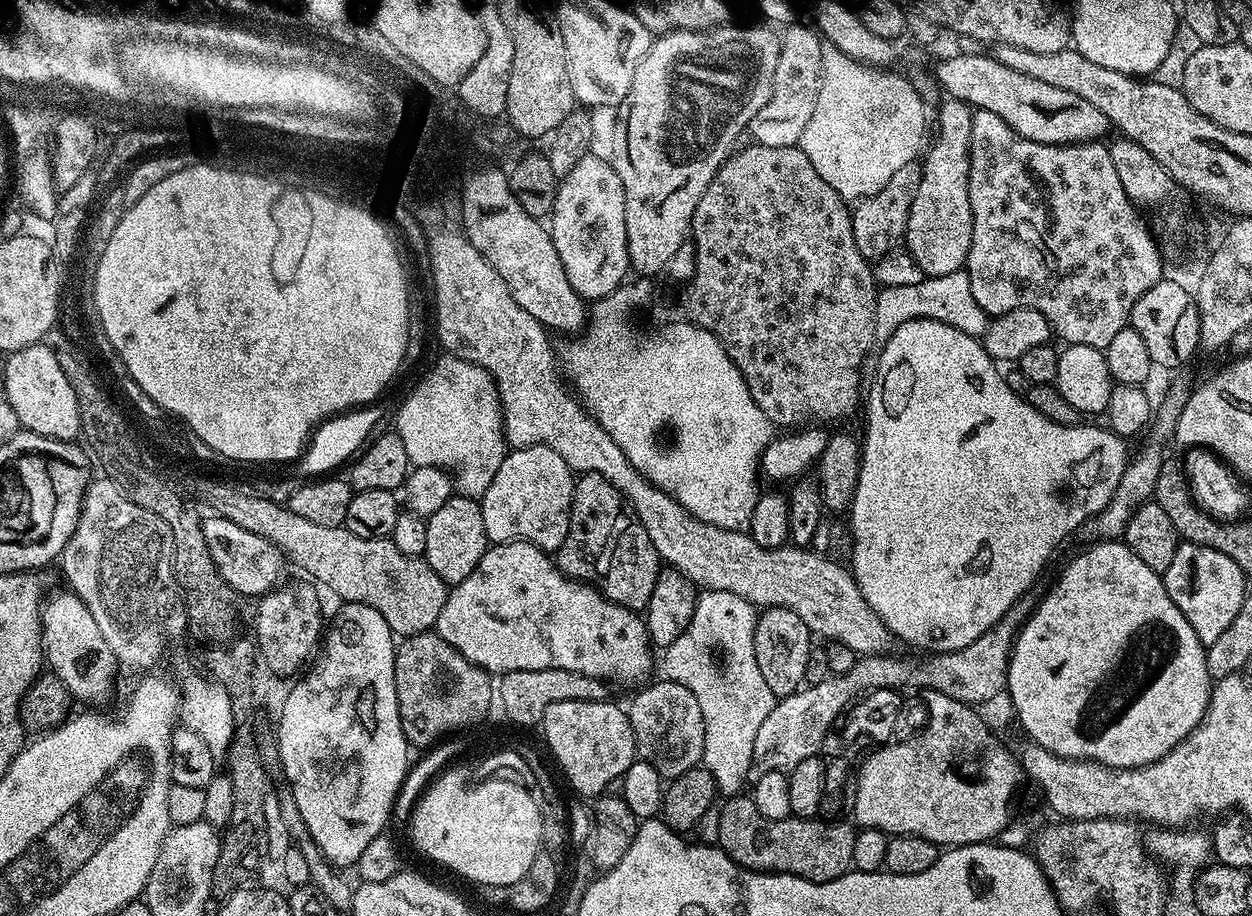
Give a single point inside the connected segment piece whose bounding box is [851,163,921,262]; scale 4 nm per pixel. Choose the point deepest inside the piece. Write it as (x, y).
(879, 221)

